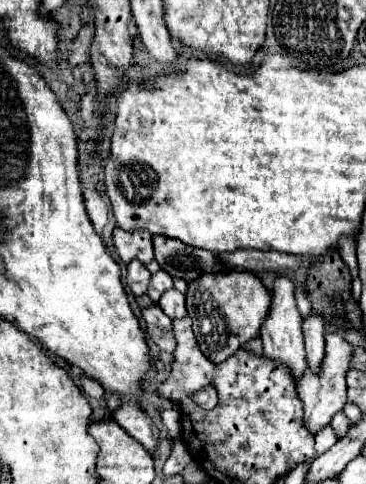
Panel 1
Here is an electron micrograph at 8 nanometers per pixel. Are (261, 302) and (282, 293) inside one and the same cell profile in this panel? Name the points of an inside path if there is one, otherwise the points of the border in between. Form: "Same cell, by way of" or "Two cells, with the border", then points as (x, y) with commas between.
Two cells, with the border (260, 337), (262, 335), (262, 326), (266, 324), (267, 317), (270, 317), (272, 303), (271, 291)

